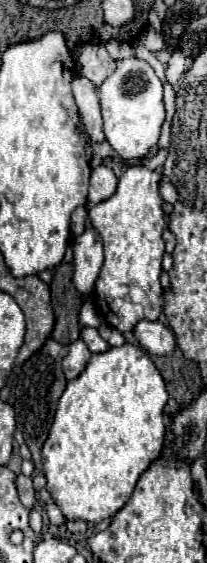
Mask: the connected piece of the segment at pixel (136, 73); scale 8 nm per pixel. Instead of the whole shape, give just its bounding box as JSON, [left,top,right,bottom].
[100,58,166,158]

